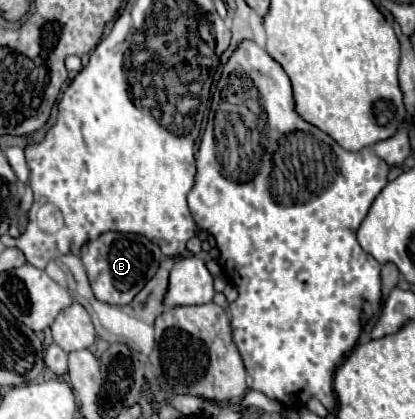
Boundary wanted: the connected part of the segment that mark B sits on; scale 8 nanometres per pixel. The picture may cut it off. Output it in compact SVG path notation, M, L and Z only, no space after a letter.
M105 232L97 240L87 242L79 258L83 262L95 298L111 306L125 306L131 304L133 298L143 290L143 286L155 276L163 254L157 244L153 244L145 236Z

